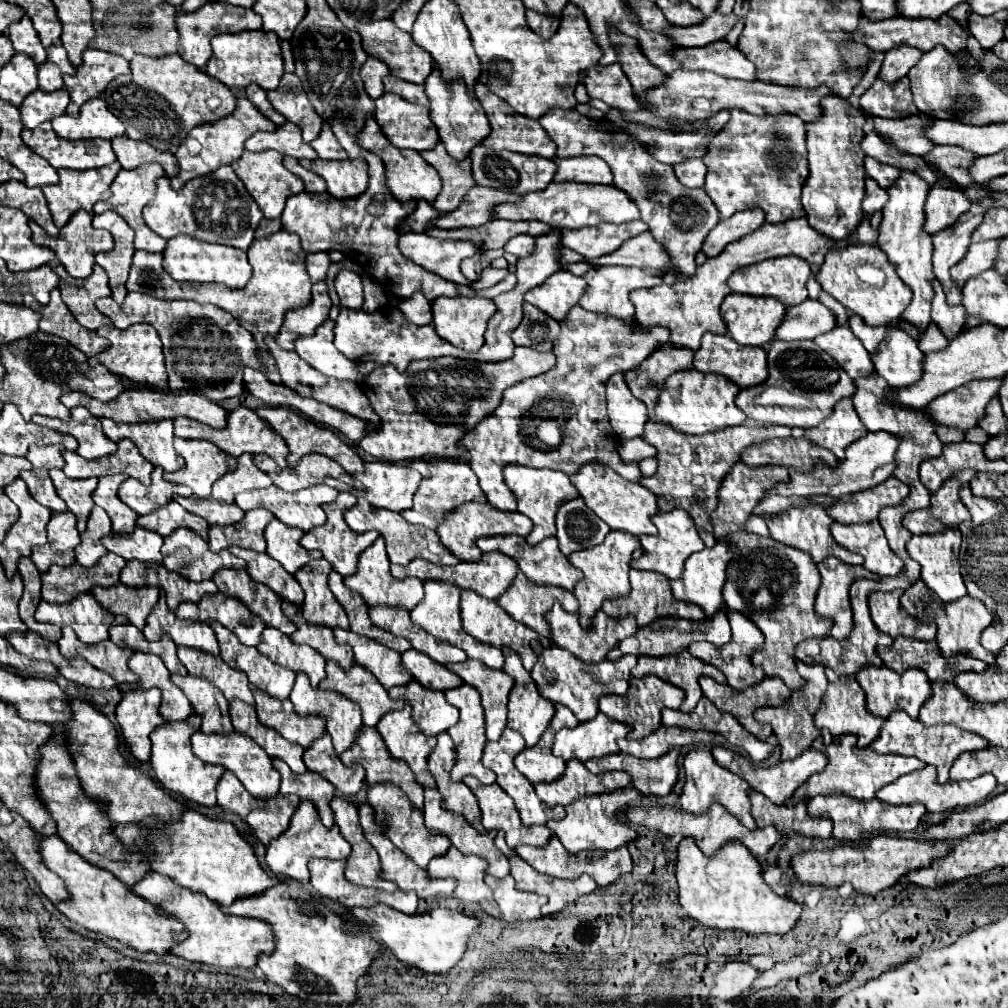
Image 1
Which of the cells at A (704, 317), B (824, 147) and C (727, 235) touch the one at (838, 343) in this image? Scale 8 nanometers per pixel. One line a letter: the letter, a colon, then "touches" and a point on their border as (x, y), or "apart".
A: apart
B: apart
C: apart

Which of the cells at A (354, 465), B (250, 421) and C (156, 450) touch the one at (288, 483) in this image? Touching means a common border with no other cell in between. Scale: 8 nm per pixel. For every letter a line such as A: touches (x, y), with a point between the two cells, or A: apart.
A: touches (323, 455)
B: touches (271, 459)
C: apart

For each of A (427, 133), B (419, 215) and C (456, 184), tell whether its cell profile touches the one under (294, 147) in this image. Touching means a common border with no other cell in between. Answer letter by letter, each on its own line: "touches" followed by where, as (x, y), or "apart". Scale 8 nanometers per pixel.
A: apart
B: apart
C: apart

